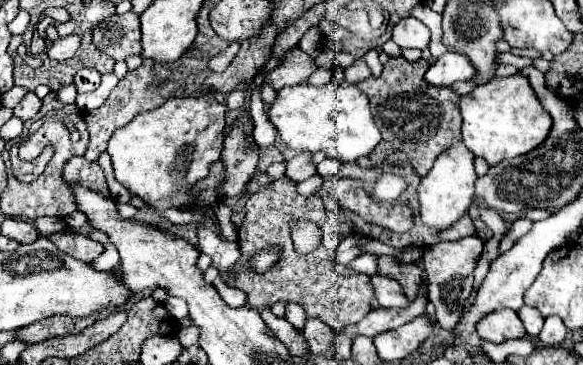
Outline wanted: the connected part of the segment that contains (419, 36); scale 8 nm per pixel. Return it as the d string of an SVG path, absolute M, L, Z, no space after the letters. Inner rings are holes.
M409 16L409 18L403 18L399 24L395 24L391 38L401 48L425 50L429 46L431 32L429 32L429 28L421 20Z

